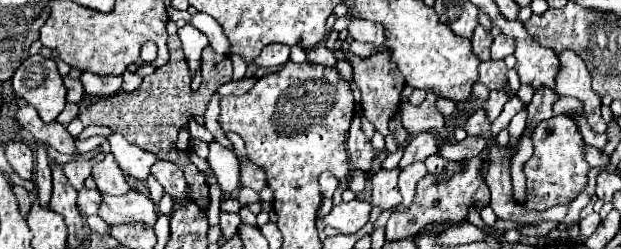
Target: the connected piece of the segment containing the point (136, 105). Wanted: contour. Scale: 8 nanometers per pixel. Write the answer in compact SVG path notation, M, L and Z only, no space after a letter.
M178 37L168 39L168 51L170 51L170 61L164 67L156 69L154 75L146 77L138 91L132 91L132 93L120 91L112 97L102 97L102 99L94 101L86 111L82 111L78 115L78 119L82 121L84 127L91 125L110 127L112 131L122 133L126 137L126 141L138 145L144 151L154 153L158 159L168 159L170 163L178 165L184 171L186 181L190 185L190 197L198 199L202 193L200 189L206 185L204 175L190 161L190 149L182 151L176 145L178 131L188 127L188 121L192 117L192 109L190 109L192 75L190 75L188 63L184 59Z

